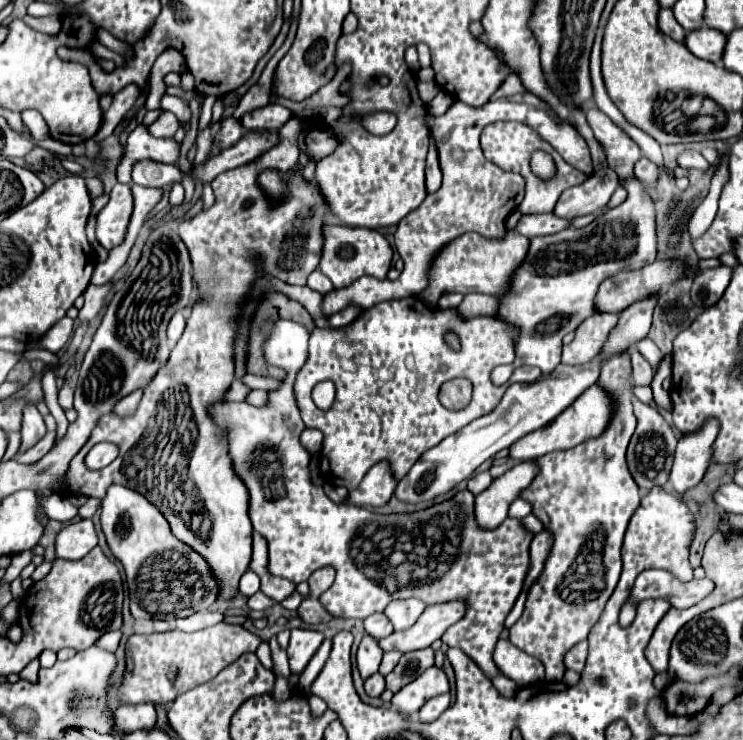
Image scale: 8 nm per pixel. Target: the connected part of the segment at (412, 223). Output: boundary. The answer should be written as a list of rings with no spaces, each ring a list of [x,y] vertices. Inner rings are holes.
[[[523,93],[507,99],[489,101],[481,107],[471,107],[461,101],[455,101],[447,115],[433,119],[433,131],[437,139],[439,149],[439,165],[442,171],[441,189],[435,193],[429,193],[425,201],[419,205],[419,213],[407,215],[395,231],[395,243],[399,243],[399,253],[405,261],[405,269],[397,281],[389,279],[379,280],[375,277],[363,275],[361,279],[353,281],[349,287],[333,289],[323,295],[321,309],[331,315],[337,313],[349,305],[367,309],[387,299],[399,299],[409,295],[419,295],[429,285],[429,271],[431,261],[439,255],[439,251],[451,243],[453,239],[465,235],[465,233],[479,233],[483,237],[499,239],[506,232],[506,217],[515,210],[524,197],[525,183],[523,175],[519,173],[507,173],[499,169],[497,165],[489,163],[479,147],[479,135],[485,125],[495,121],[519,121],[529,125],[533,131],[541,135],[547,143],[553,143],[557,153],[575,169],[581,169],[583,173],[593,171],[591,153],[585,143],[585,139],[577,133],[571,121],[563,121],[557,117],[557,113],[539,97],[533,93]]]

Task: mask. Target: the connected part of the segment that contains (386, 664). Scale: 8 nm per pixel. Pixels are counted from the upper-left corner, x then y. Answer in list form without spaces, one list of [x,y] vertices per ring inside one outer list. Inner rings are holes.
[[[397,651],[385,653],[385,655],[383,655],[383,661],[381,661],[381,667],[379,667],[379,673],[381,673],[383,677],[387,677],[387,675],[395,669],[395,665],[399,663],[399,657],[401,657],[401,653],[397,653]]]

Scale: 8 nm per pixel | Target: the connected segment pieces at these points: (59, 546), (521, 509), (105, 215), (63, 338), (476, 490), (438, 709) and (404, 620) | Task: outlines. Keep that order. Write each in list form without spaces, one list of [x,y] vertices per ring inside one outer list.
[[[91,519],[71,521],[55,539],[55,559],[77,561],[97,545],[97,535]]]
[[[515,499],[511,503],[511,507],[509,507],[509,517],[511,519],[523,519],[529,513],[531,513],[531,505],[527,501],[523,501],[523,499]]]
[[[117,183],[109,196],[109,203],[97,215],[97,241],[107,251],[123,243],[134,204],[129,183]]]
[[[63,317],[57,325],[53,325],[47,331],[47,335],[41,339],[41,345],[51,353],[59,353],[67,345],[67,341],[71,339],[71,333],[73,333],[73,319]]]
[[[483,471],[483,473],[477,473],[475,477],[471,477],[469,479],[469,491],[473,493],[473,495],[479,495],[481,491],[485,491],[487,487],[489,487],[489,483],[491,483],[493,479],[491,479],[491,475],[487,473],[487,471]]]
[[[449,693],[437,695],[437,697],[429,699],[429,701],[421,707],[421,711],[417,713],[417,719],[419,719],[421,723],[431,723],[431,721],[435,721],[447,707],[449,707]]]
[[[397,599],[391,601],[383,613],[393,623],[395,631],[403,631],[409,629],[423,611],[425,611],[425,603],[421,603],[419,599]]]

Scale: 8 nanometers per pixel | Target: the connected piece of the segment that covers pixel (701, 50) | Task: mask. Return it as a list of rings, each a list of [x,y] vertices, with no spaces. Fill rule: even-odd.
[[[701,27],[693,33],[687,33],[685,45],[689,51],[705,61],[711,61],[715,65],[721,65],[723,51],[725,51],[725,41],[727,37],[721,35],[721,31],[713,31],[709,27]]]

